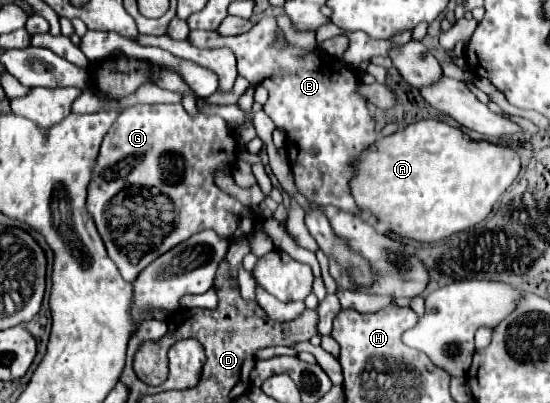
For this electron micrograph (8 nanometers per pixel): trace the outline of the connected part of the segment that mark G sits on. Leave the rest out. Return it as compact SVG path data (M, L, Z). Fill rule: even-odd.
M137 104L127 108L117 118L101 144L101 152L93 168L87 210L97 224L109 258L117 264L121 276L127 282L137 280L139 272L143 272L153 260L197 232L211 228L227 240L251 234L251 228L255 228L255 216L251 208L243 206L215 184L217 172L231 172L235 150L237 140L223 118L209 116L201 110L197 116L189 116L181 104Z

